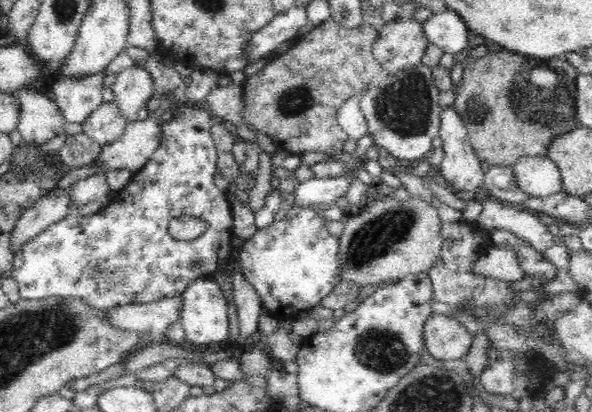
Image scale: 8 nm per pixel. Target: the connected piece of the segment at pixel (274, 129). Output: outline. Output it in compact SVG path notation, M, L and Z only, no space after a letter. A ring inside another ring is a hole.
M333 18L326 19L315 26L309 33L303 37L297 38L297 41L293 47L291 47L287 53L281 56L272 57L270 61L266 63L262 70L259 70L252 77L245 79L241 84L242 92L242 123L248 128L254 130L255 132L262 133L265 137L273 140L279 147L284 151L288 151L292 155L301 156L305 151L309 153L323 153L323 155L329 155L331 158L337 154L343 153L345 145L347 145L347 140L349 135L347 131L341 127L339 124L339 109L358 93L363 91L362 89L367 87L369 83L376 82L381 76L383 76L382 65L378 63L378 60L373 56L372 46L378 36L378 30L371 23L363 22L359 27L343 27L337 20Z

